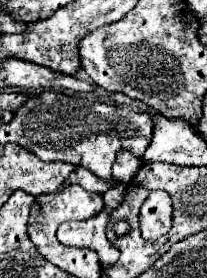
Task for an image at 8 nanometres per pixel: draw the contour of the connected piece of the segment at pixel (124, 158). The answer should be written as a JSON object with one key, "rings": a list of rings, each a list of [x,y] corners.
{"rings":[[[120,152],[118,154],[118,158],[116,158],[116,164],[114,164],[114,168],[112,168],[112,174],[114,174],[114,178],[116,180],[120,180],[120,182],[130,182],[132,178],[134,178],[134,174],[138,172],[138,168],[140,168],[140,160],[138,158],[134,158],[132,154],[128,154],[128,152]]]}

